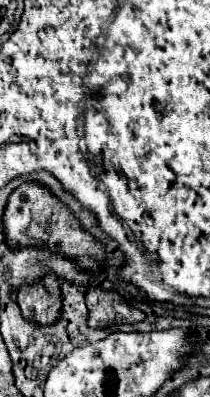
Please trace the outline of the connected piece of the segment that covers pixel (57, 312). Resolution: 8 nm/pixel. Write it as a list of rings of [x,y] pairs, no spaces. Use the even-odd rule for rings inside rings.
[[[48,274],[40,284],[26,286],[18,292],[18,306],[26,320],[38,326],[56,324],[62,316],[62,292],[54,274]]]

